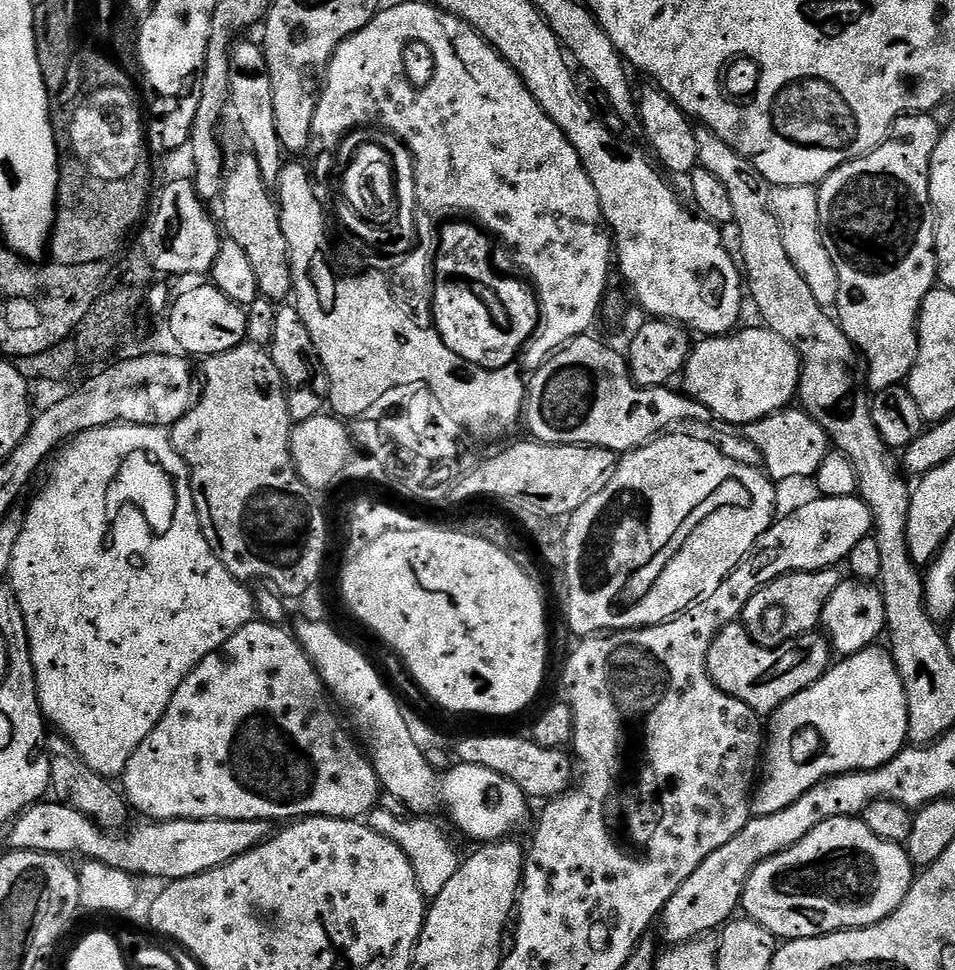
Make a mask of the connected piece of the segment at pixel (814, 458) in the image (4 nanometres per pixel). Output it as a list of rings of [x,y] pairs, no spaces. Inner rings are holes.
[[[789,406],[782,412],[775,412],[753,424],[743,425],[742,432],[760,455],[759,463],[774,482],[800,480],[803,476],[815,477],[830,453],[828,436],[818,426],[816,419],[796,406]],[[764,463],[764,464],[763,464]]]

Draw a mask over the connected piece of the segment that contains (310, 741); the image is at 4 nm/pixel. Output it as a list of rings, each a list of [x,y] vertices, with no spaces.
[[[253,622],[248,624],[242,630],[238,630],[238,634],[234,634],[234,638],[230,638],[220,647],[217,652],[210,654],[204,661],[196,667],[195,670],[182,682],[182,686],[178,686],[178,690],[174,694],[174,698],[170,698],[170,706],[166,710],[166,714],[162,714],[162,718],[158,722],[158,726],[154,726],[154,730],[150,730],[150,734],[146,734],[146,742],[142,742],[142,746],[138,746],[138,750],[134,750],[134,754],[130,758],[130,762],[126,766],[122,777],[122,791],[131,807],[141,812],[141,817],[153,820],[270,820],[275,821],[276,816],[292,816],[288,818],[303,818],[306,816],[333,816],[339,820],[354,820],[364,818],[377,807],[376,799],[382,796],[380,780],[376,777],[376,771],[372,768],[371,759],[362,751],[361,745],[348,737],[346,729],[340,725],[340,720],[336,717],[337,709],[330,703],[329,693],[324,687],[324,682],[320,675],[316,673],[316,668],[312,664],[312,659],[304,653],[304,647],[296,641],[295,635],[291,631],[287,632],[287,627],[278,624],[269,624],[267,622]]]

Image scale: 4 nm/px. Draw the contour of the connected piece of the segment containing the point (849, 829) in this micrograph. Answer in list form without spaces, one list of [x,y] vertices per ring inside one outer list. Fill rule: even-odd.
[[[835,816],[829,820],[823,820],[818,826],[814,826],[814,830],[810,830],[810,834],[806,834],[802,838],[802,842],[790,846],[784,852],[778,853],[777,856],[771,856],[769,860],[763,860],[756,867],[754,874],[750,874],[750,878],[744,887],[742,912],[745,917],[758,921],[760,925],[774,933],[781,941],[818,938],[819,936],[828,936],[831,932],[869,928],[872,924],[882,922],[890,913],[898,910],[898,906],[904,901],[908,891],[912,889],[913,879],[914,865],[912,859],[908,857],[908,849],[905,845],[886,842],[882,838],[878,838],[878,834],[874,834],[874,830],[870,830],[865,826],[863,819],[850,816]]]

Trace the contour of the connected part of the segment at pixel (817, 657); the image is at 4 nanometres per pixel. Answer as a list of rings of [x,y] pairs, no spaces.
[[[737,622],[726,625],[714,638],[708,651],[708,672],[726,695],[746,702],[757,714],[771,714],[794,694],[823,678],[833,660],[831,643],[819,631],[807,632],[780,648],[765,650],[752,641],[743,623]]]

